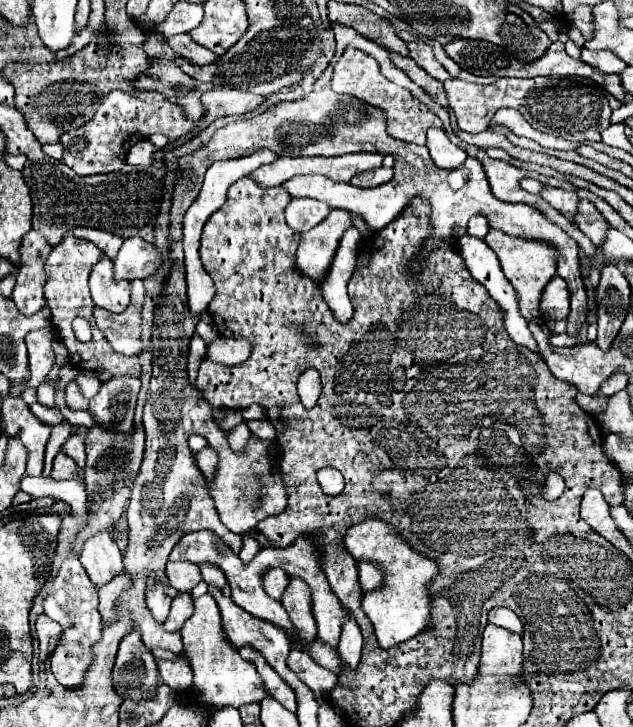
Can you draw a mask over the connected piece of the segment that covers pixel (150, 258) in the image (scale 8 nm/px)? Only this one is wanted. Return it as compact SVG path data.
M127 238L115 260L115 276L119 280L145 280L153 276L163 264L157 248L143 238Z

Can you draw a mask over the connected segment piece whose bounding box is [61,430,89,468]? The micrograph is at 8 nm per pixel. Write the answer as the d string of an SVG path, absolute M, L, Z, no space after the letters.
M79 430L75 436L67 438L67 442L63 444L63 452L67 456L71 456L79 468L85 468L85 436L89 430Z

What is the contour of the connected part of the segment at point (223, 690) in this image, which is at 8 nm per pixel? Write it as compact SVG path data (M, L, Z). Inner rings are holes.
M167 582L167 586L169 586L169 590L165 590L165 592L171 594L173 598L177 596L177 598L171 604L171 612L165 620L165 630L179 632L183 628L185 652L189 656L189 662L191 662L191 668L195 674L193 688L195 688L197 700L201 700L203 708L221 708L221 706L239 708L247 702L261 702L267 696L267 692L263 690L261 676L225 640L223 630L221 630L221 614L219 614L219 608L217 608L213 596L205 594L201 598L195 598L195 602L191 602L189 594L185 594L185 592L179 594L169 582ZM193 606L195 606L195 612L193 612Z

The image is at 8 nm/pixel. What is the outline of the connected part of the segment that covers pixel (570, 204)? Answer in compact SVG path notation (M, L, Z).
M543 186L541 194L539 194L545 202L549 202L551 206L555 206L565 218L573 218L573 214L577 212L577 194L575 192L567 192L567 190L557 190L551 186Z

